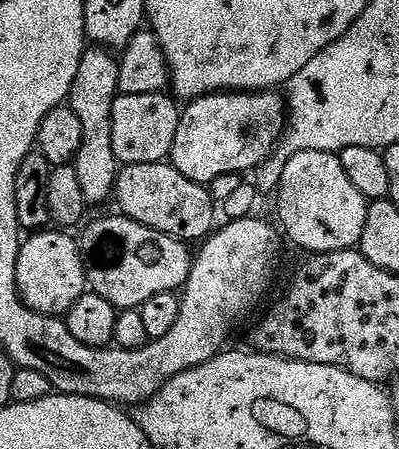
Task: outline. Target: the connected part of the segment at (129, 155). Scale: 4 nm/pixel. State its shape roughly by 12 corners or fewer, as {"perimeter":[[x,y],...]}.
{"perimeter":[[166,93],[119,95],[119,164],[169,160],[179,104]]}

